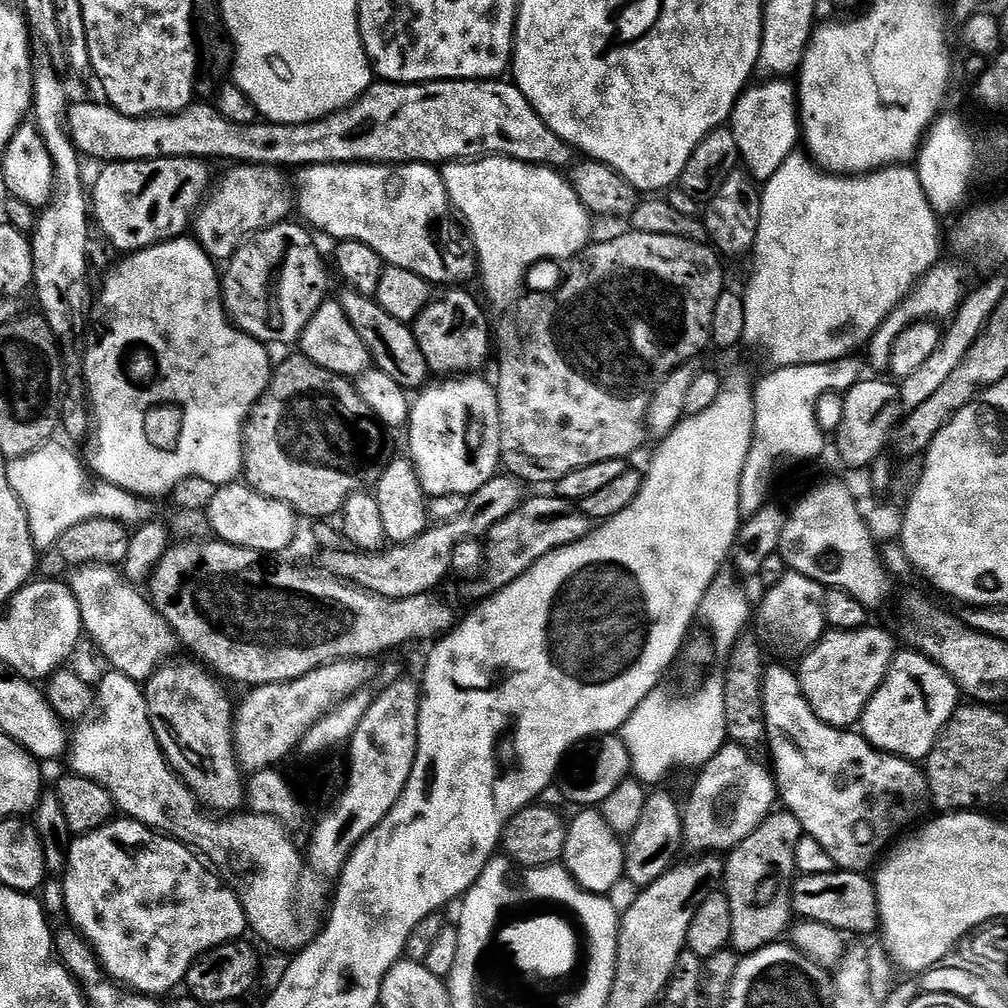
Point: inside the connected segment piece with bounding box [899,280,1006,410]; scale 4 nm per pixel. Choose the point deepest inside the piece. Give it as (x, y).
(969, 321)

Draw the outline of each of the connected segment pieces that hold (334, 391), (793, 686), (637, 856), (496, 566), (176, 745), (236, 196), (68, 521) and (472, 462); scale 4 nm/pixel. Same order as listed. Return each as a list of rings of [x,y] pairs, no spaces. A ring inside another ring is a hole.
[[[295,354],[289,360],[279,361],[275,369],[272,382],[268,385],[268,391],[263,398],[252,408],[252,415],[248,418],[246,425],[246,435],[244,446],[246,449],[246,480],[255,491],[262,496],[268,496],[272,500],[281,500],[296,509],[301,517],[313,516],[313,521],[327,521],[327,516],[340,514],[344,510],[344,504],[356,492],[362,492],[371,489],[380,478],[381,471],[385,467],[386,457],[384,458],[384,436],[381,425],[374,419],[370,406],[359,396],[359,390],[356,389],[355,383],[351,379],[336,376],[330,370],[310,362],[303,354]]]
[[[769,667],[767,671],[765,671],[764,726],[766,729],[766,744],[767,747],[772,747],[772,760],[776,763],[776,766],[774,765],[774,775],[779,799],[782,801],[782,804],[784,802],[783,807],[787,809],[787,811],[792,812],[794,818],[798,818],[798,822],[804,827],[805,833],[807,833],[811,839],[817,840],[819,844],[823,846],[830,858],[833,859],[837,869],[846,872],[862,873],[867,873],[869,871],[868,868],[873,867],[872,869],[875,869],[878,861],[897,843],[898,838],[903,837],[905,833],[917,823],[915,820],[918,819],[927,808],[930,808],[928,777],[921,769],[920,772],[916,769],[919,767],[917,767],[913,761],[905,760],[903,756],[890,756],[886,752],[879,752],[869,740],[864,739],[859,731],[835,728],[826,722],[822,722],[822,718],[818,718],[818,714],[814,714],[810,702],[804,696],[804,685],[801,677],[799,675],[795,676],[788,668]]]
[[[662,790],[653,791],[656,793],[654,793],[653,796],[651,793],[651,795],[649,795],[647,799],[645,799],[644,809],[642,810],[642,822],[638,822],[638,826],[633,830],[633,832],[631,832],[631,834],[627,837],[627,840],[626,840],[626,853],[624,857],[624,874],[625,874],[627,883],[630,882],[632,884],[637,884],[638,886],[637,889],[640,889],[640,890],[645,889],[649,884],[654,883],[656,879],[662,878],[664,875],[666,875],[668,872],[668,869],[677,863],[678,857],[676,857],[676,855],[678,855],[679,853],[681,854],[682,852],[682,841],[684,839],[684,818],[682,815],[681,805],[679,803],[676,805],[676,800],[674,797],[671,796],[670,793],[658,792],[658,791],[662,791]]]
[[[559,495],[536,496],[533,500],[527,500],[517,504],[510,515],[499,520],[486,533],[488,544],[486,543],[484,580],[476,580],[468,588],[473,601],[479,602],[491,596],[493,592],[499,592],[510,582],[517,580],[526,570],[530,570],[534,562],[538,562],[546,554],[586,538],[594,527],[593,521],[589,520],[575,503],[562,500]]]
[[[176,662],[159,667],[146,683],[148,717],[156,740],[172,771],[192,789],[205,809],[235,813],[245,805],[246,784],[234,743],[234,704],[206,673],[188,664],[172,663]]]
[[[236,164],[233,165],[224,180],[215,187],[197,211],[192,224],[196,242],[216,262],[230,260],[237,249],[250,236],[242,230],[242,218],[238,208],[270,208],[274,214],[281,214],[288,208],[290,188],[283,171],[269,164]]]
[[[55,441],[44,444],[36,458],[24,458],[19,461],[18,469],[8,471],[11,489],[14,490],[26,510],[30,534],[37,551],[46,552],[66,531],[88,520],[116,520],[112,512],[112,492],[122,491],[122,487],[113,484],[90,488],[88,478],[78,457],[64,444]]]
[[[478,374],[440,378],[411,401],[406,452],[425,497],[471,498],[501,471],[500,407],[495,387],[482,379]]]

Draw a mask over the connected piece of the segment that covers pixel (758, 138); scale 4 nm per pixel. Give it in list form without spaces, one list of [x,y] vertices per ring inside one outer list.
[[[772,78],[760,83],[764,84],[757,88],[749,87],[740,93],[740,99],[732,110],[730,127],[734,142],[738,142],[743,167],[753,180],[767,182],[778,174],[786,158],[797,151],[796,143],[799,145],[802,140],[802,125],[797,85],[784,78]]]

